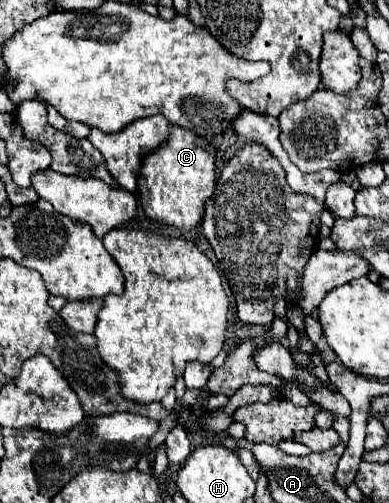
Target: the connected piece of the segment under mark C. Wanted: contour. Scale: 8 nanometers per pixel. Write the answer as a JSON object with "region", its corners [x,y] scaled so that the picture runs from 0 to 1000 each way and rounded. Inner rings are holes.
{"region":[[[434,247],[434,274],[368,310],[357,342],[357,382],[373,425],[409,445],[450,449],[465,461],[512,449],[527,398],[553,378],[553,302],[558,294],[522,270],[455,247]]]}

